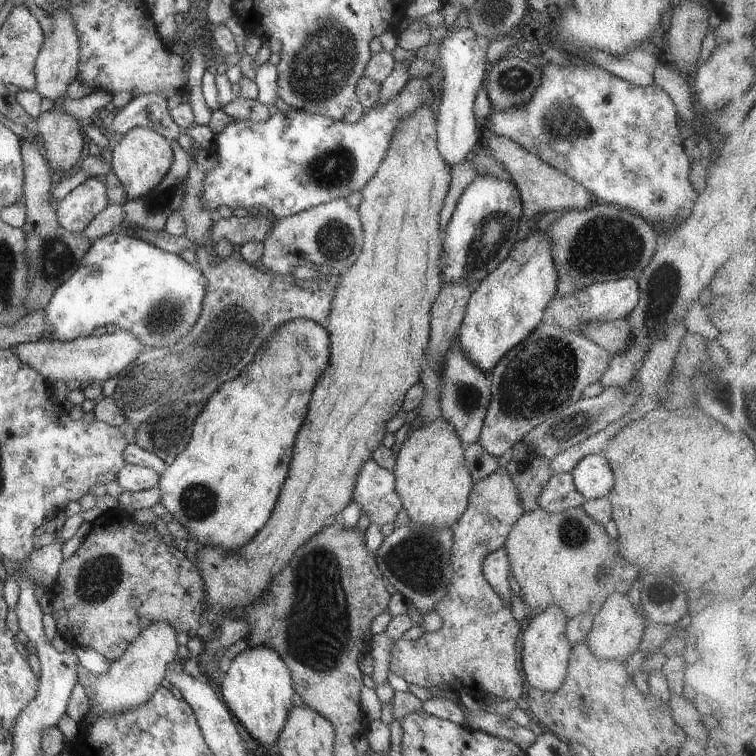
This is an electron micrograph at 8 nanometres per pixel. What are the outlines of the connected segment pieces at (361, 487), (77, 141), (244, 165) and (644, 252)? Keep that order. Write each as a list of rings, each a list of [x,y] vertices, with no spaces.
[[[373,459],[359,469],[351,501],[358,503],[362,515],[368,516],[370,523],[380,528],[394,523],[403,508],[395,492],[395,475]]]
[[[52,108],[44,114],[40,114],[36,120],[38,121],[38,133],[42,135],[50,168],[62,175],[71,174],[71,169],[82,159],[85,123],[61,109],[58,110],[58,108]]]
[[[422,78],[408,80],[406,87],[391,102],[376,109],[370,108],[356,123],[332,121],[304,110],[288,114],[278,112],[260,123],[234,119],[222,133],[214,136],[213,145],[218,162],[214,168],[205,172],[199,196],[201,208],[216,211],[221,206],[227,206],[234,211],[237,208],[264,207],[272,211],[276,219],[282,219],[333,199],[346,199],[352,192],[361,192],[380,167],[397,122],[424,103],[432,102],[433,91],[429,88],[429,78]]]
[[[594,202],[582,211],[568,211],[556,220],[545,234],[549,237],[551,256],[557,273],[557,292],[555,297],[570,297],[584,291],[593,283],[615,279],[640,279],[644,268],[650,263],[657,250],[657,232],[639,213],[618,205]]]

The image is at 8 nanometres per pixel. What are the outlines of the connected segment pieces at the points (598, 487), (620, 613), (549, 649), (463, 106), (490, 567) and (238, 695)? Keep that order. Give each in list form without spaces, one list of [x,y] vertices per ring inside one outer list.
[[[598,453],[582,458],[572,474],[576,489],[586,499],[607,497],[615,484],[612,468],[607,459]]]
[[[613,593],[593,617],[593,624],[588,635],[582,640],[593,656],[603,660],[626,660],[632,654],[638,654],[643,638],[645,625],[643,616],[639,614],[628,595]]]
[[[553,605],[532,617],[528,628],[522,634],[522,663],[526,680],[537,690],[555,692],[566,679],[572,646],[565,638],[567,620],[564,612]]]
[[[469,28],[448,29],[448,34],[441,40],[438,63],[444,72],[444,84],[441,90],[437,118],[437,148],[448,165],[462,163],[466,155],[473,150],[478,141],[478,128],[473,107],[478,92],[484,87],[489,70],[487,50],[490,42],[485,37],[476,35]]]
[[[504,547],[493,551],[483,563],[483,574],[490,582],[494,591],[503,599],[503,601],[511,608],[511,587],[509,586],[508,577],[510,574],[509,557]]]
[[[264,646],[250,647],[234,658],[225,675],[217,691],[229,712],[236,716],[253,740],[270,752],[276,751],[295,694],[288,666],[274,650]]]

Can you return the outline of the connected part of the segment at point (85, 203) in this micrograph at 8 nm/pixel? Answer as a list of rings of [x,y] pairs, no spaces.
[[[88,177],[55,206],[57,222],[72,233],[82,233],[109,206],[103,177]]]

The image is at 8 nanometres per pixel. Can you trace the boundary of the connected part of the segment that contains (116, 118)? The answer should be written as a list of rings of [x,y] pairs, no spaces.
[[[156,94],[134,97],[124,108],[114,110],[104,127],[116,134],[128,133],[133,127],[147,127],[172,142],[188,131],[178,127],[170,117],[167,100]]]

